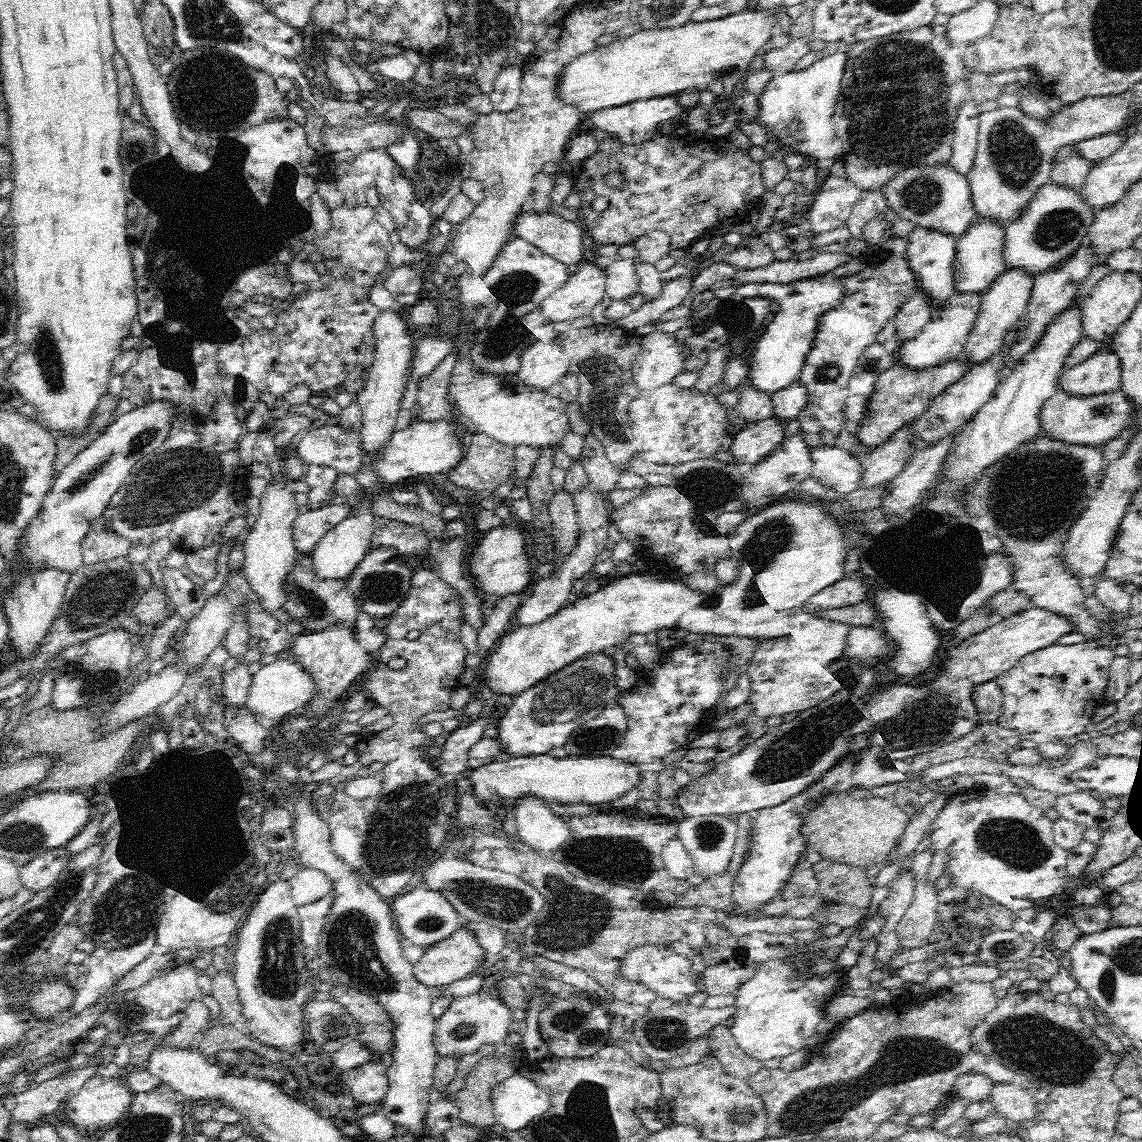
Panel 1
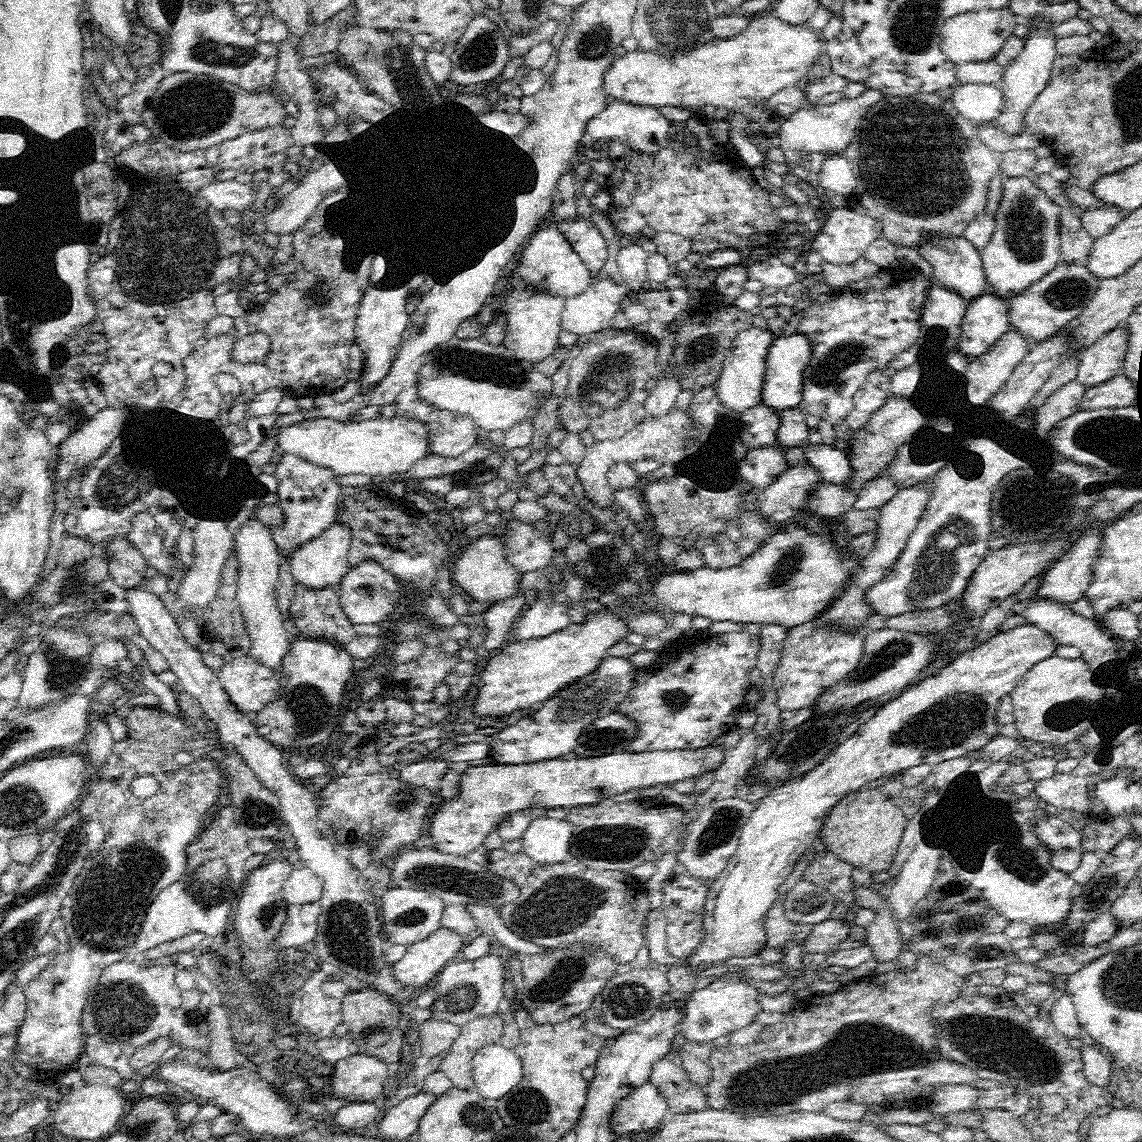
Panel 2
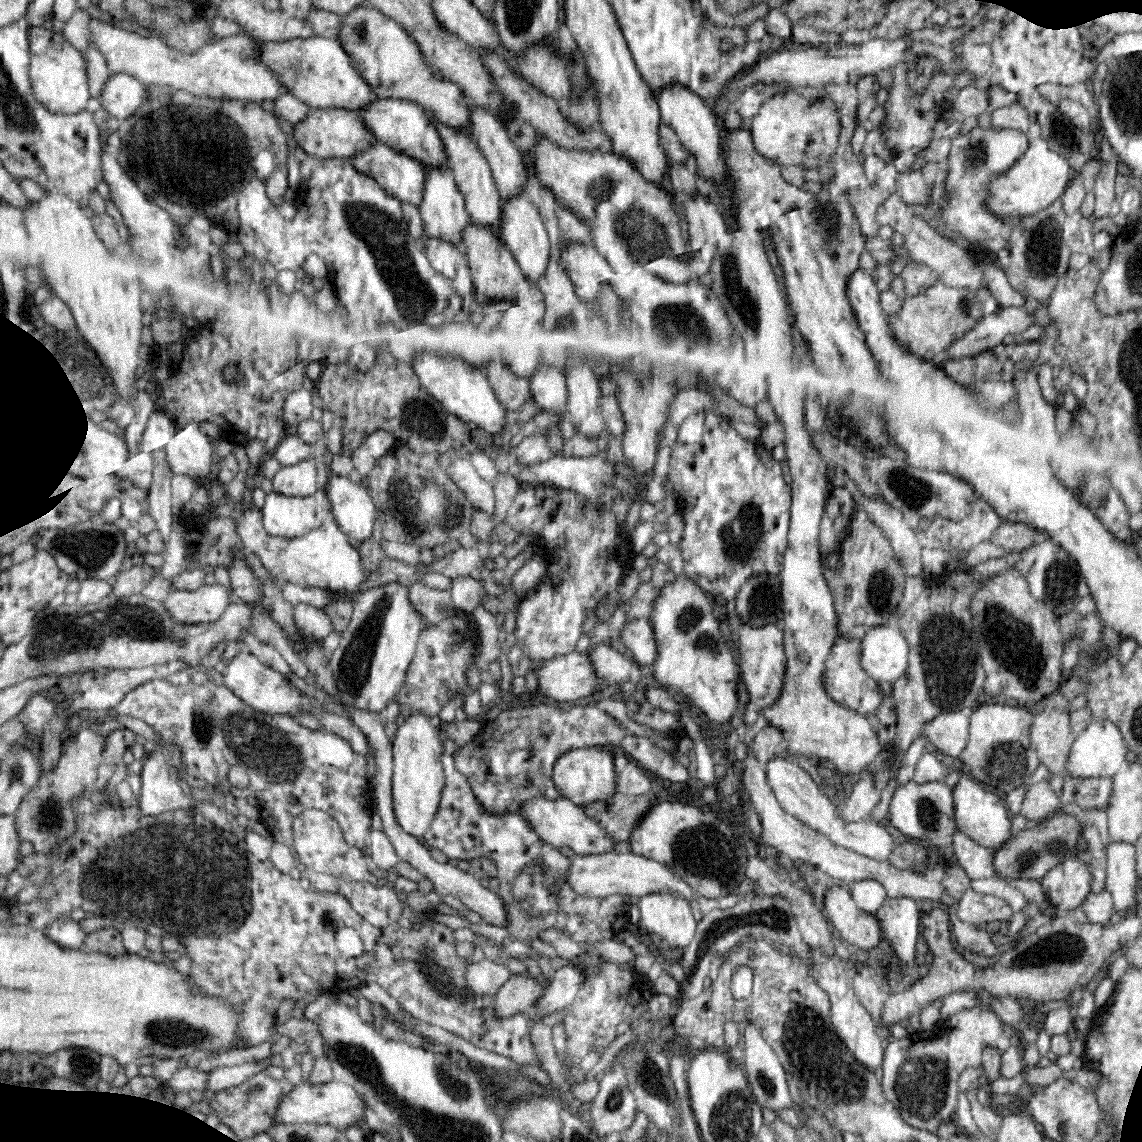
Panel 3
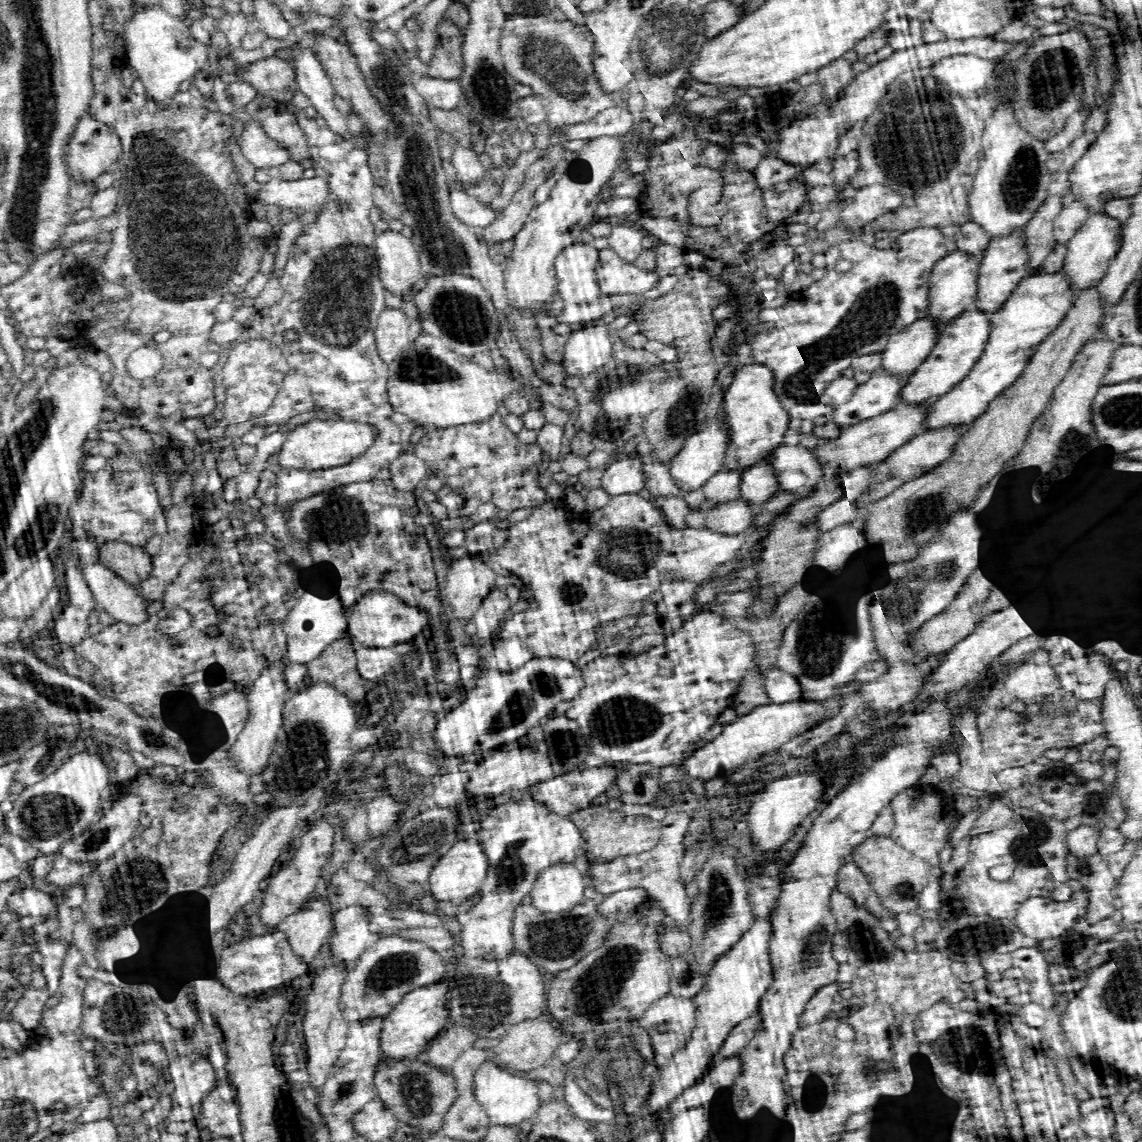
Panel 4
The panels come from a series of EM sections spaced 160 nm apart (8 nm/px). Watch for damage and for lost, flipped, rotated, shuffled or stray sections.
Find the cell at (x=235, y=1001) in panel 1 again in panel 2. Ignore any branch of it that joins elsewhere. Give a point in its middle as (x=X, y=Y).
(x=222, y=1056)

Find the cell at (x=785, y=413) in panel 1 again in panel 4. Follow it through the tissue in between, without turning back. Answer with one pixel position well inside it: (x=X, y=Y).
(x=758, y=485)

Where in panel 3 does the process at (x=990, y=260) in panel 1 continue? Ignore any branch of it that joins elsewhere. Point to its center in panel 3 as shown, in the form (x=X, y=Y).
(x=399, y=123)

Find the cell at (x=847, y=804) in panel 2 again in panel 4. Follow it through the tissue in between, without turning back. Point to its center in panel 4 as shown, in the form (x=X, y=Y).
(x=897, y=877)

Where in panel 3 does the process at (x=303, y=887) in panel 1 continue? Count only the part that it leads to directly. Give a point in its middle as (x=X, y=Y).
(x=870, y=895)

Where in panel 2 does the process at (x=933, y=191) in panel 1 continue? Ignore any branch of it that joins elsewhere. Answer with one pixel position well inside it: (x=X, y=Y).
(x=958, y=267)

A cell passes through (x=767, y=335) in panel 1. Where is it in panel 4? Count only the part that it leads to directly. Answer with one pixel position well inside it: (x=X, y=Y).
(x=757, y=424)

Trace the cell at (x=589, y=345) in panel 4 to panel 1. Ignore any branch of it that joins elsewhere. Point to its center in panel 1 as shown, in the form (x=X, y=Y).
(x=586, y=288)

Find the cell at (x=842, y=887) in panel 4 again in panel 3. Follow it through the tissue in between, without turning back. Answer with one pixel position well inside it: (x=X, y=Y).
(x=988, y=334)

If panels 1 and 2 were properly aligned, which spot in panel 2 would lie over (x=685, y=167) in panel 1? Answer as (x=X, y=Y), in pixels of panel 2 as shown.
(x=697, y=176)

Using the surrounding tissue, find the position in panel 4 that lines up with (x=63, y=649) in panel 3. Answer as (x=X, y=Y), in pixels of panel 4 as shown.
(x=372, y=73)

